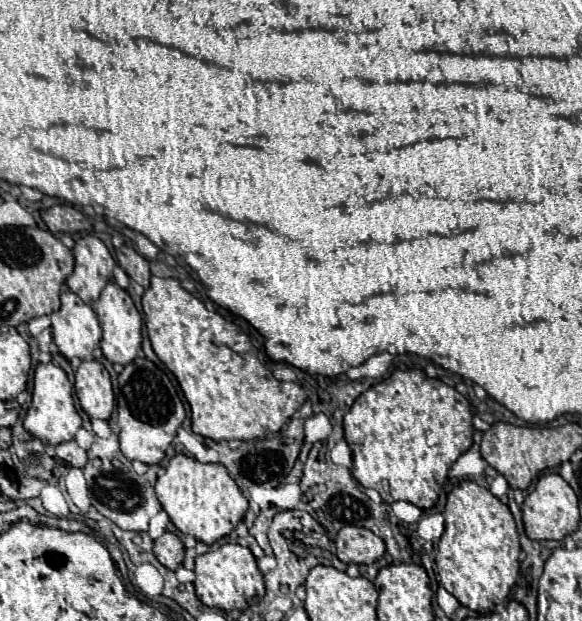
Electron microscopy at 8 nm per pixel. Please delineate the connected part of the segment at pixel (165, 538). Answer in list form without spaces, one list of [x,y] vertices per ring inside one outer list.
[[[164,532],[158,540],[154,540],[154,556],[162,566],[176,570],[184,560],[184,544],[176,534]]]

